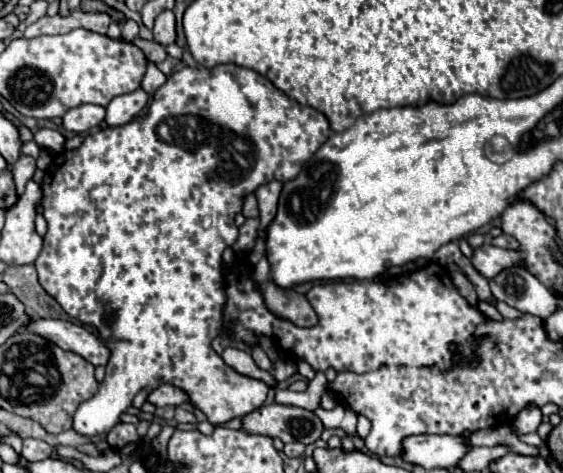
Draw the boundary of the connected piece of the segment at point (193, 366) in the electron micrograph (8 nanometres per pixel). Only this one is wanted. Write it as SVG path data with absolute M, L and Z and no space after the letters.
M229 63L229 65L211 67L211 69L185 67L177 73L173 73L167 79L167 83L155 91L145 117L139 117L123 127L107 127L107 129L95 131L85 137L85 141L79 149L63 151L53 157L51 165L45 171L43 183L41 183L41 189L43 189L41 205L43 205L43 215L47 219L47 233L43 235L43 251L35 259L35 267L37 267L39 279L41 279L41 285L45 287L45 291L49 291L49 295L53 295L53 299L57 299L57 303L61 303L61 307L71 317L79 319L81 323L93 325L99 331L99 335L109 343L109 347L113 347L113 355L107 363L105 379L99 383L97 393L91 399L87 399L85 403L81 403L73 415L73 429L79 435L95 437L95 435L109 433L119 423L119 417L127 411L127 407L131 407L133 397L141 389L149 389L149 391L157 389L161 381L173 383L175 387L185 387L185 391L189 391L189 397L193 399L193 405L199 407L207 415L207 419L213 427L223 425L235 417L245 417L247 413L251 413L263 405L269 387L263 381L241 375L235 369L231 369L229 365L225 365L223 359L211 347L211 341L223 329L225 287L223 287L223 275L221 275L221 255L223 255L225 247L229 247L231 243L237 241L237 225L235 225L233 217L241 211L245 195L253 193L259 185L265 185L273 179L283 181L283 183L293 179L299 173L301 165L317 153L317 149L329 139L329 135L331 135L329 121L323 113L315 111L313 107L299 105L295 99L287 97L273 83L269 83L269 79L265 79L263 75Z

